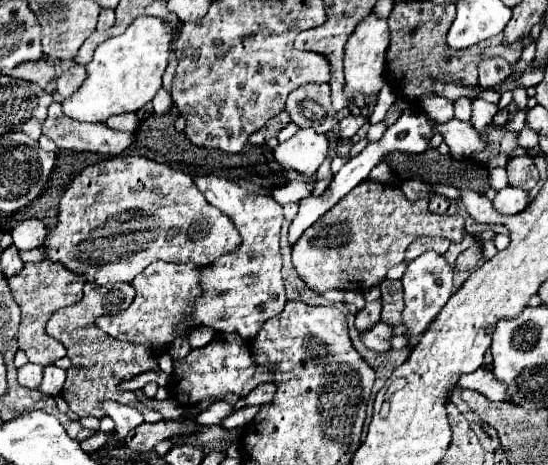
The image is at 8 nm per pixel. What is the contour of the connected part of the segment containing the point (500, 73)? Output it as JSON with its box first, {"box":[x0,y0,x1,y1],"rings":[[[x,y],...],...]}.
{"box":[480,57,512,87],"rings":[[[500,57],[480,61],[480,85],[482,87],[494,87],[494,85],[506,81],[510,77],[510,73],[512,73],[512,67]]]}

